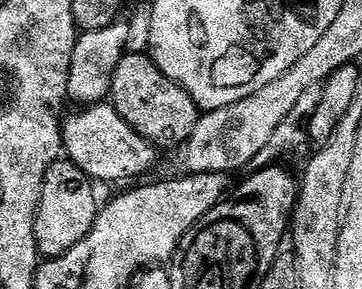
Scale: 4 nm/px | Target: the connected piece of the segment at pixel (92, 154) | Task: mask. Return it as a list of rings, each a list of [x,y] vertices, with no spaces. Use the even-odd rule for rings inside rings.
[[[96,104],[78,111],[80,114],[66,115],[63,122],[63,148],[66,157],[81,172],[85,172],[96,183],[123,182],[126,178],[139,178],[155,166],[156,147],[146,142],[110,104]]]

